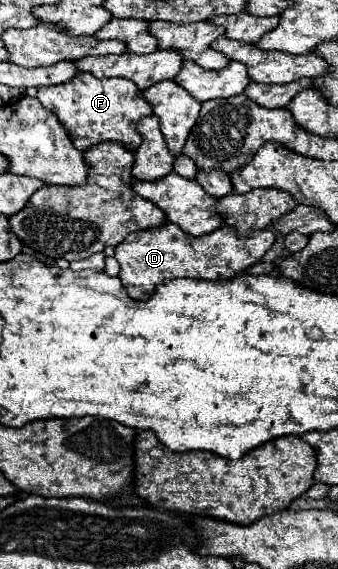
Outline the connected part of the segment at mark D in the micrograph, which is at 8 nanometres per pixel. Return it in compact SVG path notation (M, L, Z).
M165 223L155 229L131 233L123 243L115 247L115 259L121 265L119 279L127 289L129 297L135 301L147 301L155 293L155 287L165 283L167 279L187 277L205 281L229 281L251 265L255 265L257 261L261 261L273 243L275 233L271 229L261 229L253 237L241 239L231 227L221 225L219 229L203 237L189 237L181 231L179 225Z

